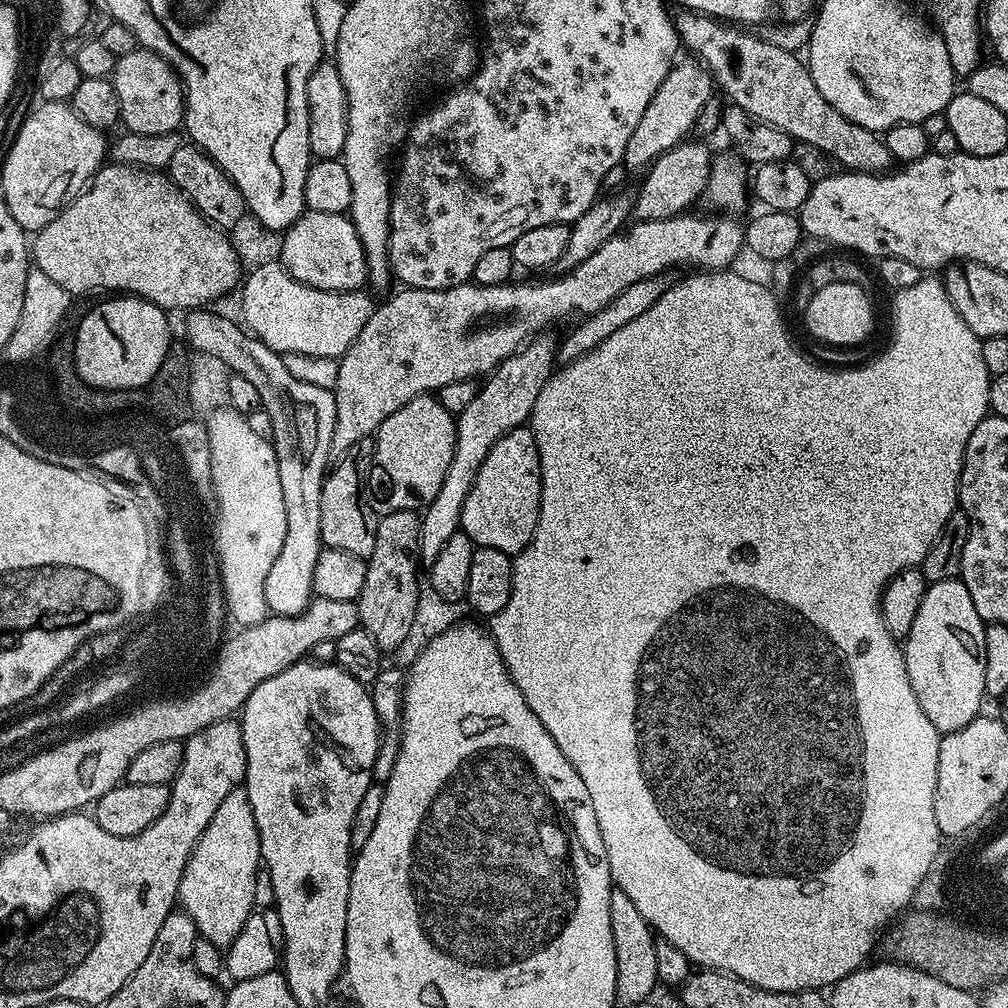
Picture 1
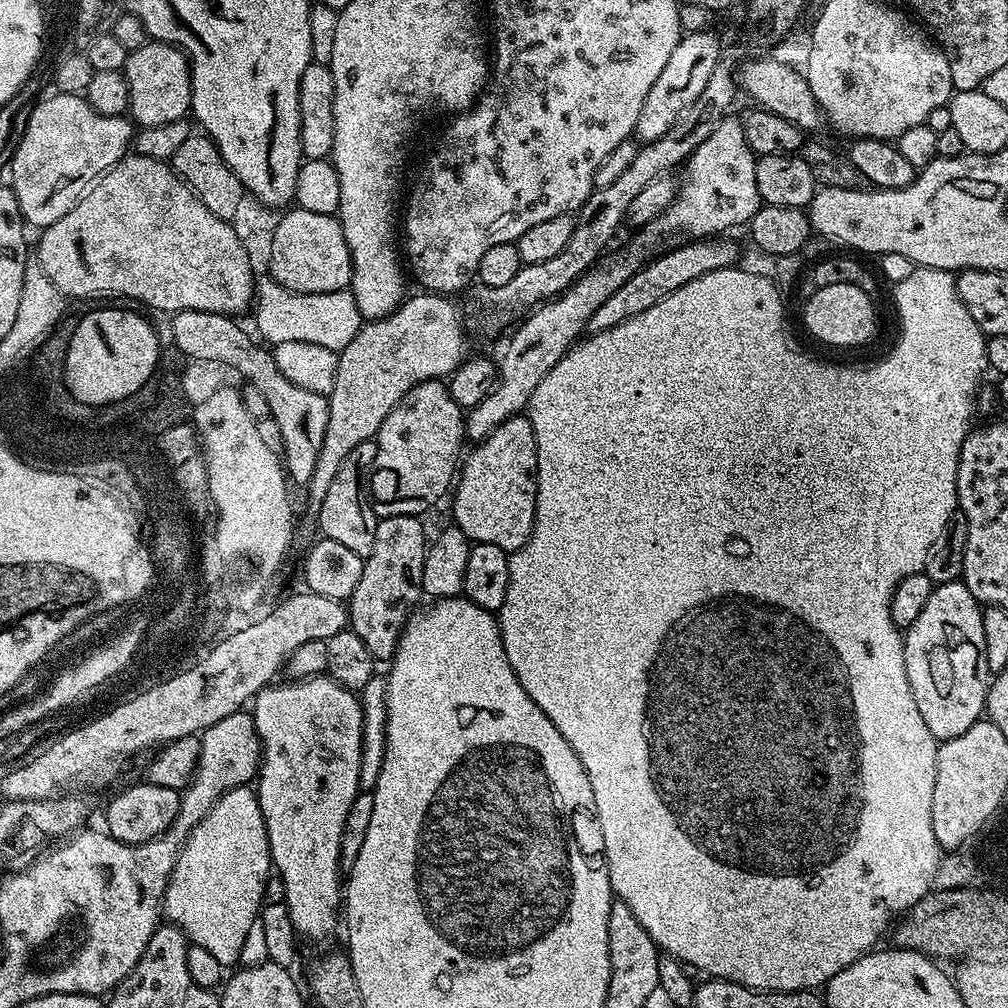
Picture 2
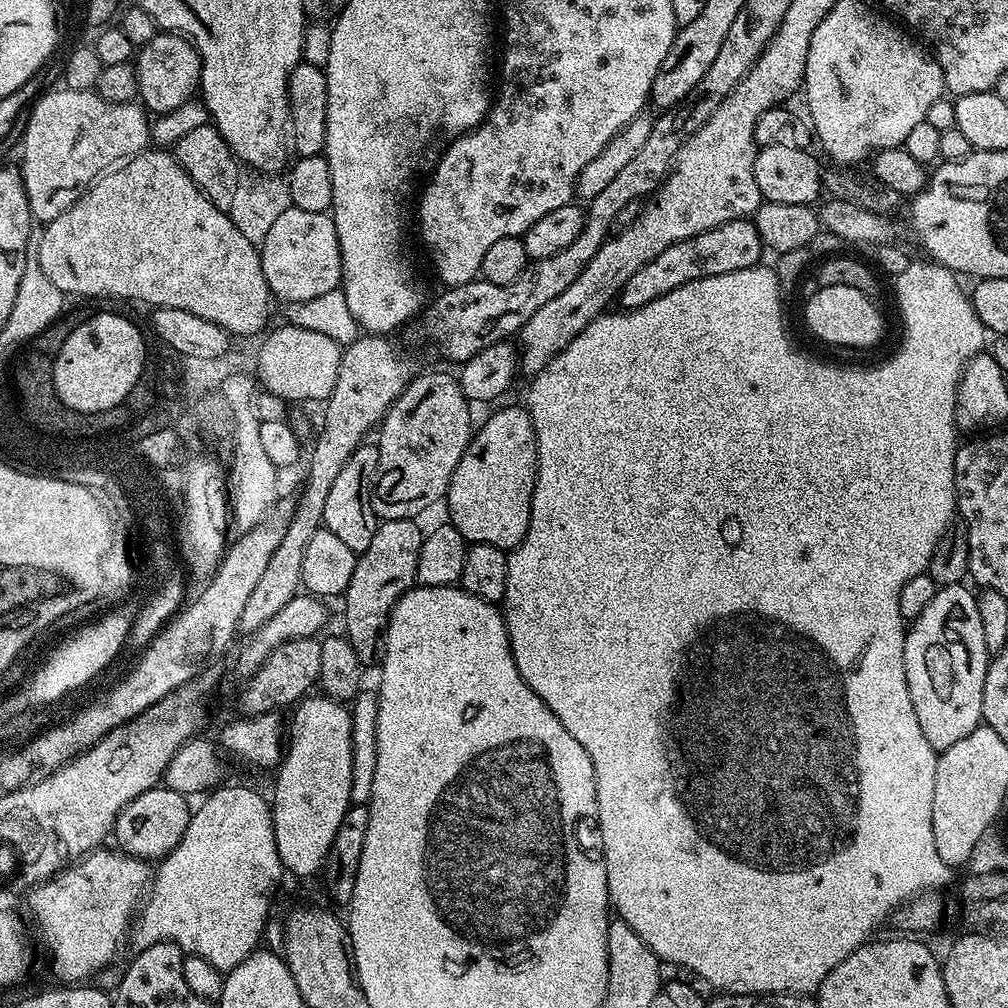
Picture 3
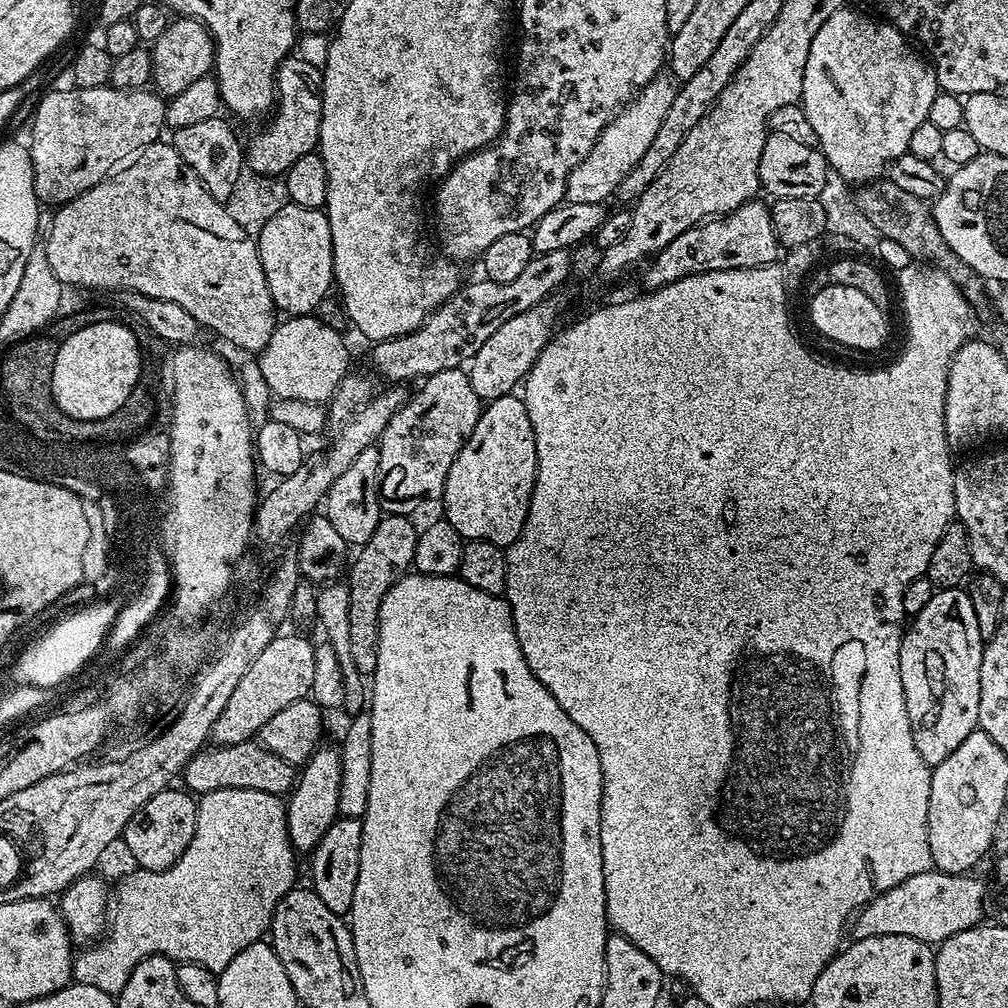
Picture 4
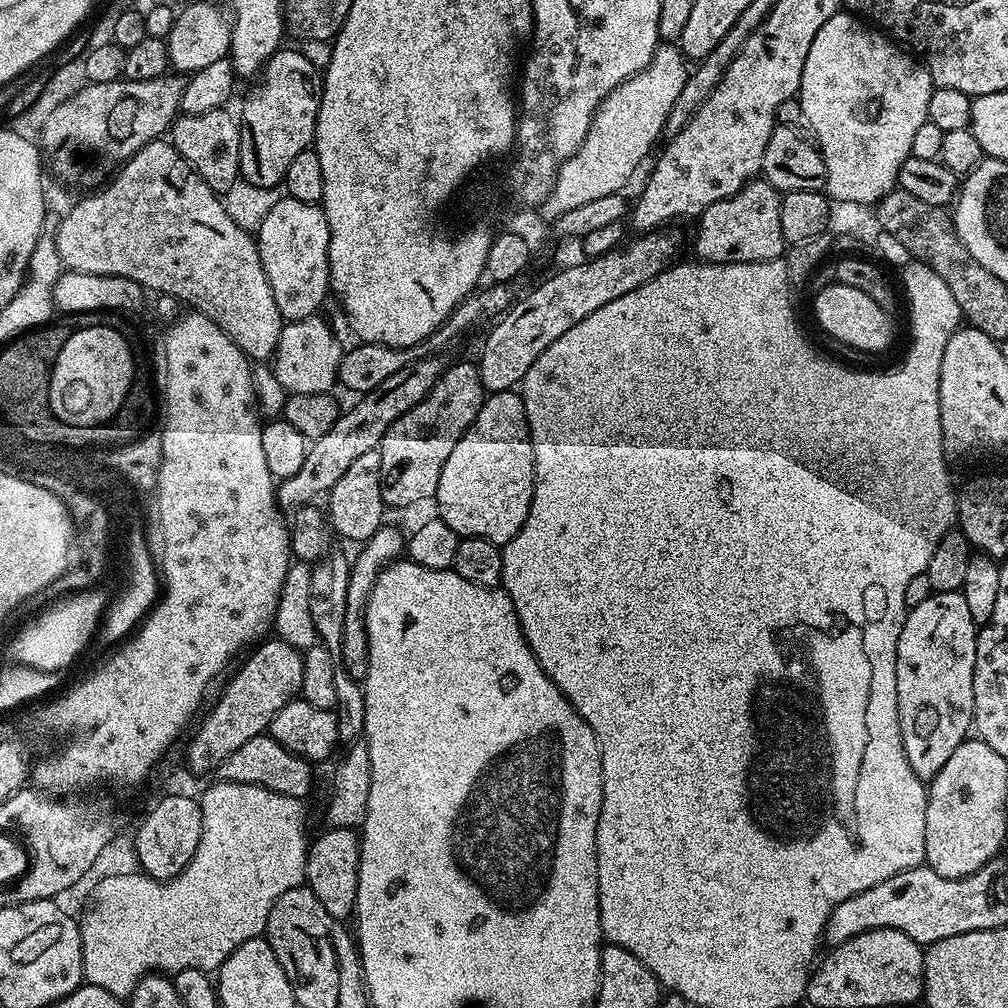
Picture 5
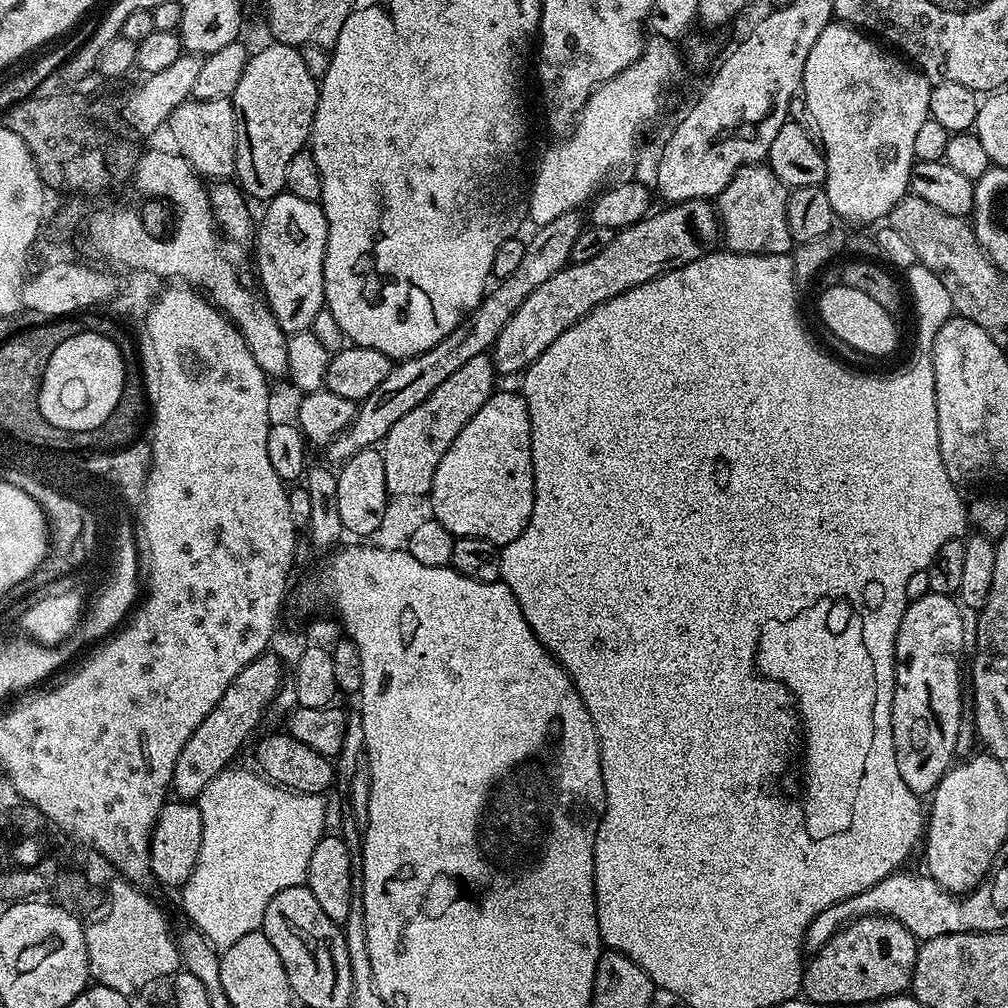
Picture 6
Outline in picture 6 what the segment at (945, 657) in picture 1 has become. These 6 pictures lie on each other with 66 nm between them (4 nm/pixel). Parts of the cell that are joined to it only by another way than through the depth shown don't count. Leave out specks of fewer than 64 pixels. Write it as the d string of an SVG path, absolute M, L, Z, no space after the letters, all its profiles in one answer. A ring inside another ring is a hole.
M928 591L925 596L911 601L908 609L902 614L902 622L898 626L896 635L896 685L892 695L892 733L894 734L894 750L896 751L896 765L898 774L902 774L902 782L910 786L910 790L916 796L924 798L931 794L938 786L940 779L953 767L956 756L956 739L962 727L960 715L966 712L966 700L960 697L960 655L964 652L964 616L961 605L951 596L943 596L937 592Z

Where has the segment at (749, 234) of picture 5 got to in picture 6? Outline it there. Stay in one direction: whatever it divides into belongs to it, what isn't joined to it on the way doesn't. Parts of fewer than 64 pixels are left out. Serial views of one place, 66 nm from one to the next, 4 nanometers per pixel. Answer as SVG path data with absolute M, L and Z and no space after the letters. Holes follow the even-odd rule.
M767 163L747 164L730 178L726 190L715 197L714 209L718 228L724 234L723 247L729 252L751 256L788 256L794 241L786 222L789 189L778 179Z

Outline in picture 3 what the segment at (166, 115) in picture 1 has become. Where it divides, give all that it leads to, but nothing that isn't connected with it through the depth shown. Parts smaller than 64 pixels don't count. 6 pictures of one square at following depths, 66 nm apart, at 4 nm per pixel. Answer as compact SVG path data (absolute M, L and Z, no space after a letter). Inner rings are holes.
M157 31L156 36L135 53L134 67L140 87L138 100L149 113L173 112L197 95L200 86L200 54L187 36L178 32Z

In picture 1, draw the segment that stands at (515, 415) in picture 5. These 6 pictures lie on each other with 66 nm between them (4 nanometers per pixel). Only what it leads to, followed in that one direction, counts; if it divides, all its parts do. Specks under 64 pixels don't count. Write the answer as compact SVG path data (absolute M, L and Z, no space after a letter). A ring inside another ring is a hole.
M521 426L510 430L486 454L486 462L478 470L474 478L474 486L470 486L470 494L466 494L466 502L462 502L462 518L459 531L466 533L473 544L482 548L502 550L509 554L521 552L534 538L534 530L538 526L538 510L542 494L542 470L536 439L531 427Z

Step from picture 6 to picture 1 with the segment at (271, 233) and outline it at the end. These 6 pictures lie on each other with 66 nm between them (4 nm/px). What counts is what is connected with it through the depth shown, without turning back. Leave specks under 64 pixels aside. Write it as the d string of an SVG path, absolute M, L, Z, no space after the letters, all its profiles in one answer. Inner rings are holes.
M307 210L283 233L279 263L298 282L331 292L359 292L368 284L368 263L358 230L345 213L318 214Z

